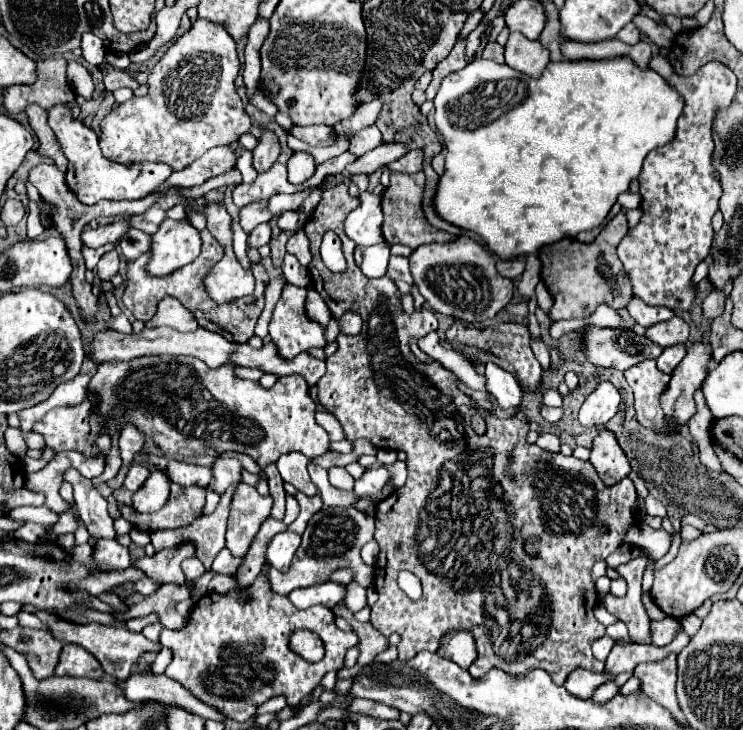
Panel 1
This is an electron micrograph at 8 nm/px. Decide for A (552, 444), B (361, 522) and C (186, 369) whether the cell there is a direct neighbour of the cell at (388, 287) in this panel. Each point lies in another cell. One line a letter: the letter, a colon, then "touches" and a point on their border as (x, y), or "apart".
A: touches (545, 450)
B: touches (375, 527)
C: touches (334, 418)

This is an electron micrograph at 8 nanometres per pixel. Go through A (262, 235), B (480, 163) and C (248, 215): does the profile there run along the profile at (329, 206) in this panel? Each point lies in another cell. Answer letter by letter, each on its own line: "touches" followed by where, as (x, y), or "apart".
A: apart
B: apart
C: apart

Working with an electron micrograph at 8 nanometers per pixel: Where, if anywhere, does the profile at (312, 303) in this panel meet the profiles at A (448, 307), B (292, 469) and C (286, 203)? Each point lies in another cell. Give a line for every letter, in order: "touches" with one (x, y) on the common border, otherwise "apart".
A: apart
B: apart
C: apart

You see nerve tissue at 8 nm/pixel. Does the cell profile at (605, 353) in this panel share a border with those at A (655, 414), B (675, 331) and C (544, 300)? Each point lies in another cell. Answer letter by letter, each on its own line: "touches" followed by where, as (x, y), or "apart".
A: touches (639, 363)
B: touches (653, 341)
C: apart

